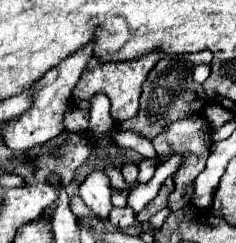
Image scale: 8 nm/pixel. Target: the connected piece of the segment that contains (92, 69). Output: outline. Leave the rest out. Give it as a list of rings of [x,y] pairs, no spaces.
[[[147,54],[145,58],[139,58],[139,62],[113,62],[113,64],[103,64],[97,60],[91,60],[87,64],[87,70],[81,74],[77,86],[73,88],[73,96],[71,96],[71,104],[75,108],[81,110],[89,110],[91,104],[89,100],[95,94],[105,94],[111,100],[111,118],[115,122],[125,122],[129,118],[133,118],[139,110],[139,96],[141,96],[141,84],[145,82],[147,74],[151,72],[151,68],[159,62],[161,54]]]

